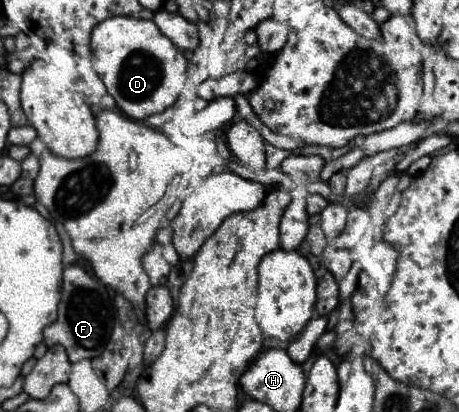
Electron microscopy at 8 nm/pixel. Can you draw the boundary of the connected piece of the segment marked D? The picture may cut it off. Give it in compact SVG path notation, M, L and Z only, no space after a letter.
M111 16L99 22L91 32L91 52L93 68L107 92L115 98L117 108L133 120L147 120L173 106L187 78L183 52L151 20Z

